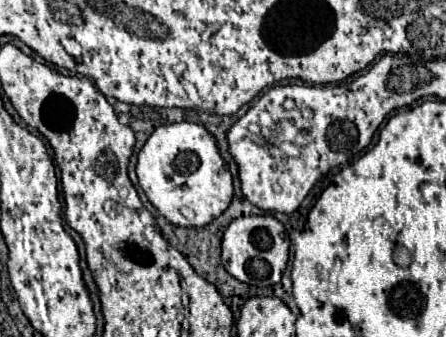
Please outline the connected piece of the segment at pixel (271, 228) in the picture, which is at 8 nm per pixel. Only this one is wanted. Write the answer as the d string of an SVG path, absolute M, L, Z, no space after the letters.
M269 214L237 218L227 226L223 234L221 262L225 270L239 282L245 282L249 286L269 288L281 280L287 260L289 260L289 238L283 230L283 224Z

